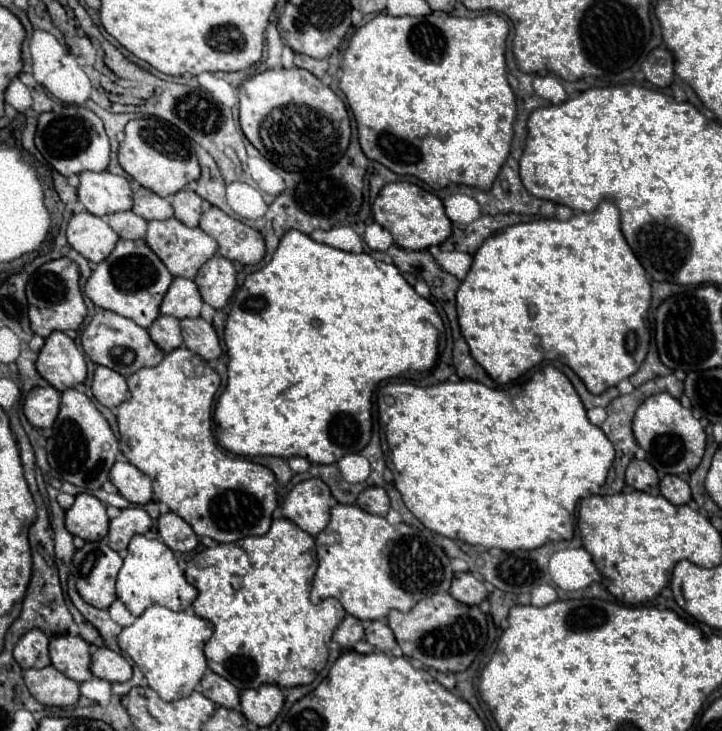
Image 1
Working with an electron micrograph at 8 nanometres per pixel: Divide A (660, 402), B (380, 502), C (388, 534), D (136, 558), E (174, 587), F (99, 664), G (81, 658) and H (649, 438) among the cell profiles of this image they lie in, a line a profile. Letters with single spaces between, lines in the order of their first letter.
A H
B
C
D E
F
G

